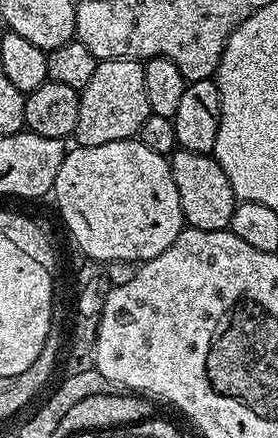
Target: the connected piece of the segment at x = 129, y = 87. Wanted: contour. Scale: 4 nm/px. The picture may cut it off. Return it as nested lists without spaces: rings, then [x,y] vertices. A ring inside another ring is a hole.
[[[131,59],[99,61],[95,67],[95,75],[91,75],[87,87],[79,92],[79,123],[73,132],[78,146],[99,147],[103,143],[136,138],[143,123],[149,118],[145,67],[142,62]]]

